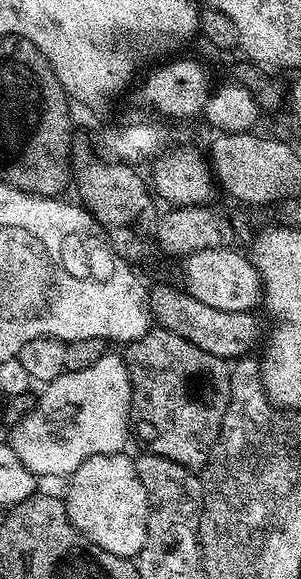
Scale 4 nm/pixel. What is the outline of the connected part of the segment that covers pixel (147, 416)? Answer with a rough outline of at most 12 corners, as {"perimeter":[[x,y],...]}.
{"perimeter":[[150,329],[124,348],[131,427],[204,468],[230,364]]}

